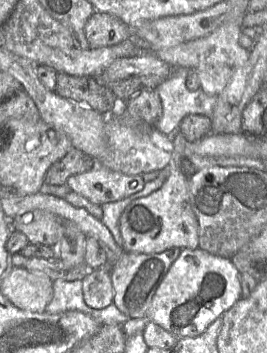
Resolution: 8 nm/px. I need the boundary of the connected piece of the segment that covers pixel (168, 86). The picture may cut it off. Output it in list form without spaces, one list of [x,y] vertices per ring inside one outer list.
[[[188,68],[176,69],[175,76],[169,76],[156,88],[160,95],[163,114],[156,128],[167,136],[174,136],[182,119],[190,114],[210,117],[218,96],[206,94],[200,87],[191,91],[186,86]]]

